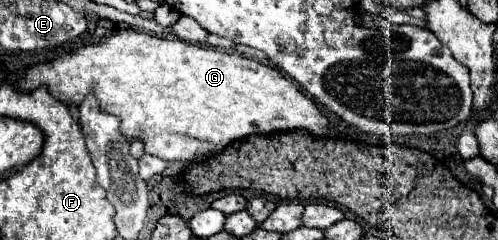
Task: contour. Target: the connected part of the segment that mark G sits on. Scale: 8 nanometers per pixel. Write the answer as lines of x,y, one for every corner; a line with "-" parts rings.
122,30
96,44
80,46
62,58
36,64
28,68
24,76
16,78
20,92
32,92
38,86
46,86
48,92
66,106
80,106
88,92
96,94
94,98
100,110
120,118
120,134
124,134
126,140
142,140
144,154
158,156
166,162
196,162
196,158
218,154
230,142
250,134
304,128
316,136
328,136
330,128
318,106
276,68
238,56
236,52
200,48
184,40
166,40
134,30

